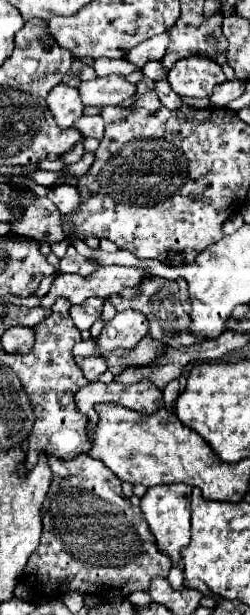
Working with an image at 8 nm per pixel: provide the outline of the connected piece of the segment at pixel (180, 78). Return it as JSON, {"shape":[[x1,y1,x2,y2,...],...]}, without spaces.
{"shape":[[185,57,179,59,167,73,171,89,181,97,209,97,213,87,225,83,225,73,215,59]]}

